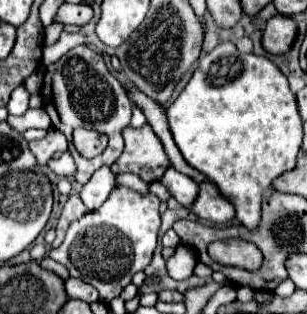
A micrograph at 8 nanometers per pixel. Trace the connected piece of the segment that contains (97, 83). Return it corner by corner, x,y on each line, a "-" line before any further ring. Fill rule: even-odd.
75,47
67,55
63,55
55,65
49,65
45,71
43,79
43,89
41,89
45,109
53,107
55,113
49,113
51,123
55,129
65,133
67,139
71,139
73,129
85,127
85,129
95,129
99,133
105,133
109,137
109,147
95,159
85,159
79,153
71,153
77,165
75,171
75,181
77,183
87,183
91,175
99,167
111,167
113,161
119,159
123,153
123,137
121,129
125,129
131,121
133,105
123,89
123,85
117,81
117,77
107,69
105,61
93,51
91,47
-
99,59
99,61
95,61

